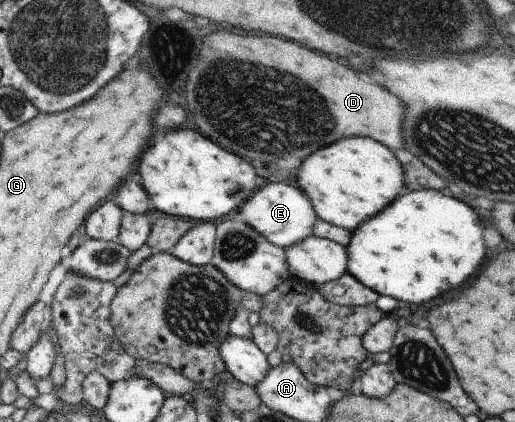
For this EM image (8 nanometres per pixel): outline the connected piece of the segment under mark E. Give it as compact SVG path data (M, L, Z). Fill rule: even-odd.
M282 182L267 184L262 190L256 190L237 212L236 218L248 222L272 244L284 248L290 248L313 236L314 222L317 218L317 214L314 214L314 204L308 198L308 194L304 190L300 190L297 184L290 186L290 184L282 184Z

